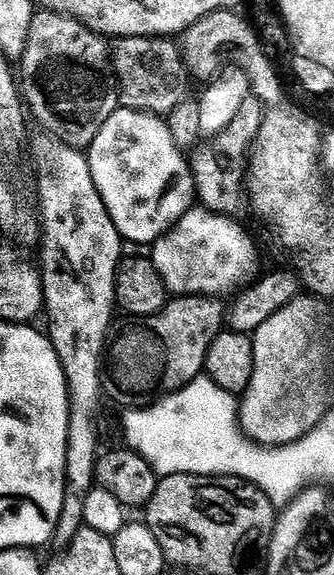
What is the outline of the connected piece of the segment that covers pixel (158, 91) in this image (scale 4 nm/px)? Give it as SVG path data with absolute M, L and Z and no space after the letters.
M120 36L110 45L109 55L120 105L166 118L178 104L183 92L185 69L180 47L170 39L157 36Z

